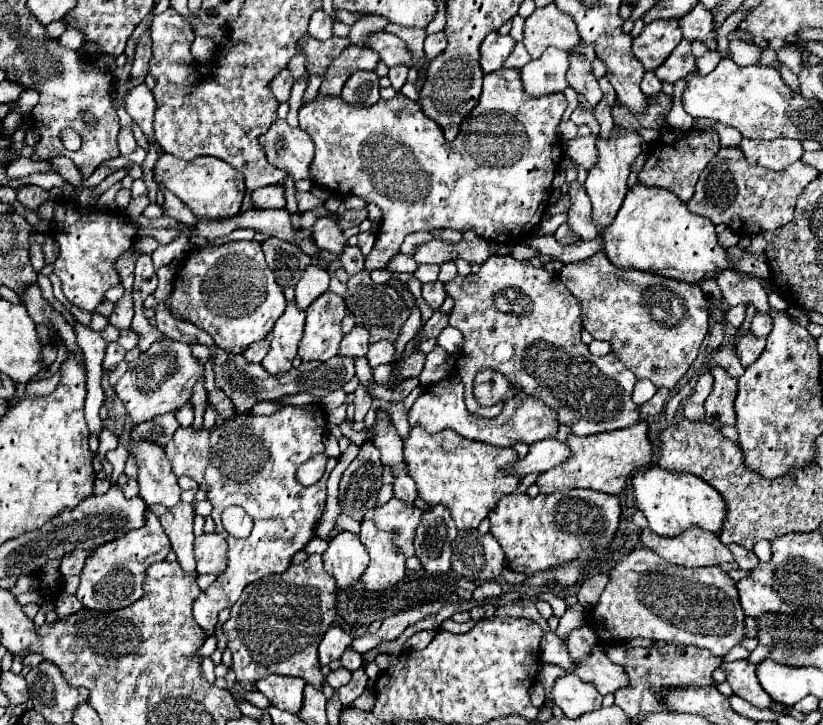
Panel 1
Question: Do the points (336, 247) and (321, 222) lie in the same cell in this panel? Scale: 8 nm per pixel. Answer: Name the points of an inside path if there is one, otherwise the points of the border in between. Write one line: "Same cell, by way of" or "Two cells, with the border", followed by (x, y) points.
Same cell, by way of (332, 233)

